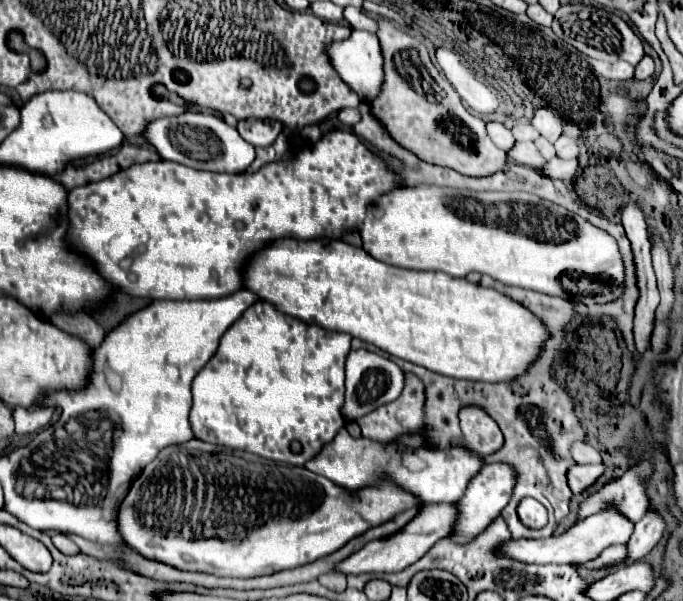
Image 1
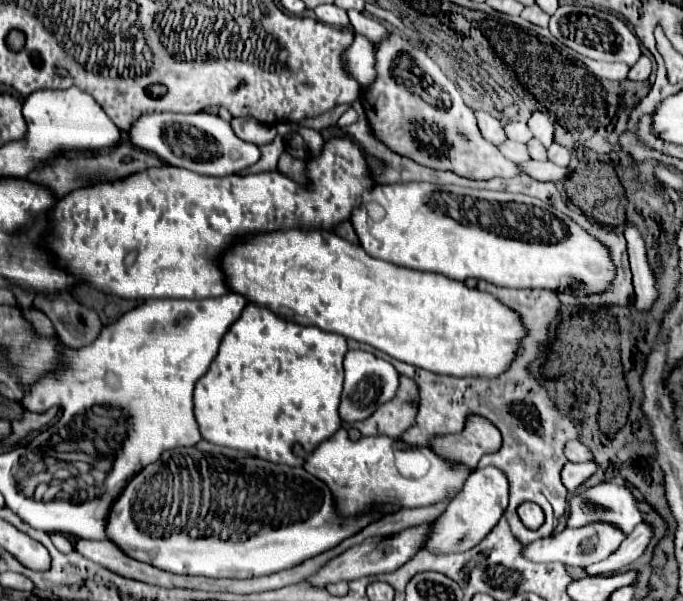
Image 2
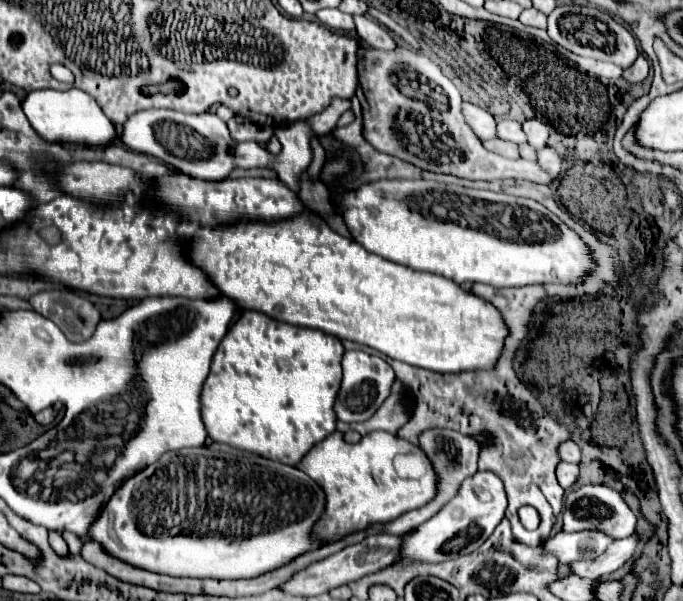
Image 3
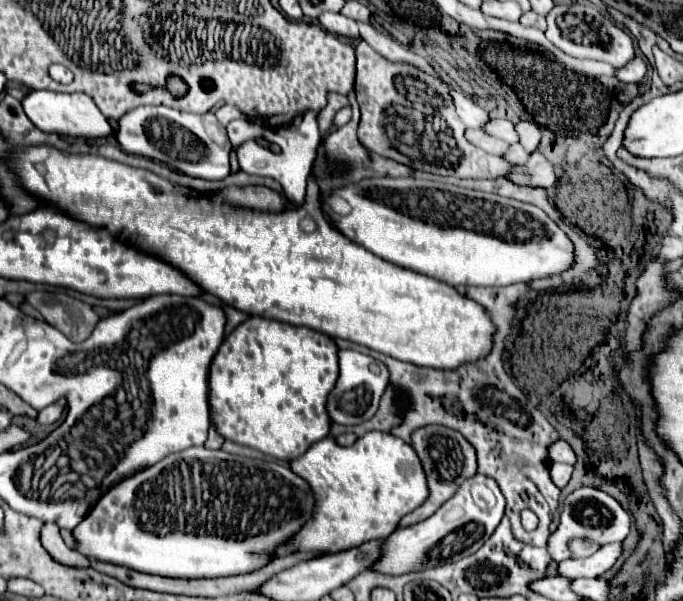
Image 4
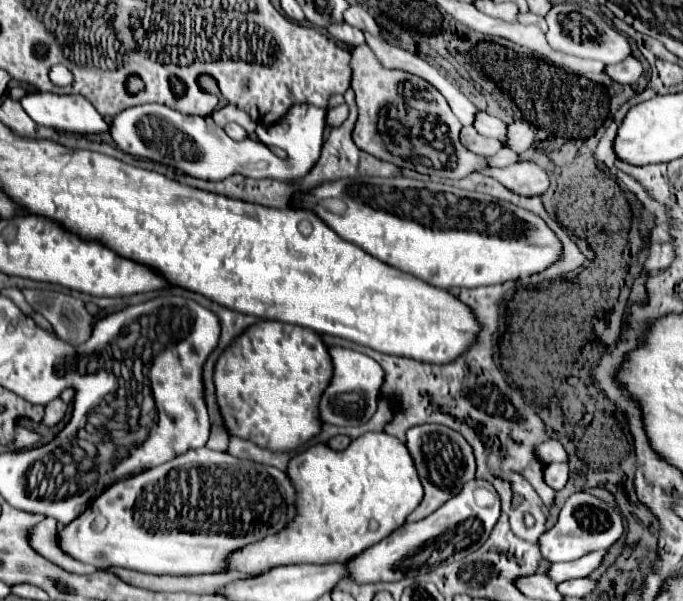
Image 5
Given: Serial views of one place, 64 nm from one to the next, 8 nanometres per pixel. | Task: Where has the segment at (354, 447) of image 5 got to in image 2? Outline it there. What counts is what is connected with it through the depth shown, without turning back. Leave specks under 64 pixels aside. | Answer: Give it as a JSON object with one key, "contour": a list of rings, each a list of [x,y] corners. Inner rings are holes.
{"contour":[[[340,428],[330,440],[320,444],[316,452],[308,456],[304,468],[312,476],[324,480],[330,486],[342,516],[364,512],[374,504],[376,508],[380,508],[380,512],[386,514],[412,506],[432,506],[438,502],[448,504],[452,498],[456,498],[456,494],[464,486],[464,480],[470,476],[470,468],[466,464],[448,462],[442,456],[436,456],[436,452],[428,448],[428,460],[430,460],[428,474],[422,478],[404,478],[394,464],[394,452],[398,448],[400,442],[388,440],[388,436],[368,436],[352,442],[348,438],[348,432]]]}

